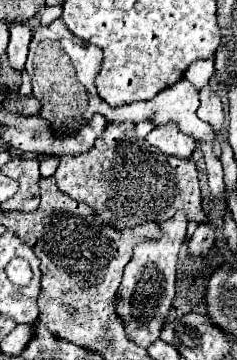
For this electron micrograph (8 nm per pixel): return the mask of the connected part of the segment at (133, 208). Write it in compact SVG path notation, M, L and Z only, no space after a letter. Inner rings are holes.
M107 121L105 131L89 153L61 155L59 159L61 163L55 171L59 189L71 199L91 205L95 213L115 229L135 227L145 221L167 221L179 209L183 209L193 223L205 221L195 163L191 159L165 155L145 139L137 139L133 121Z

